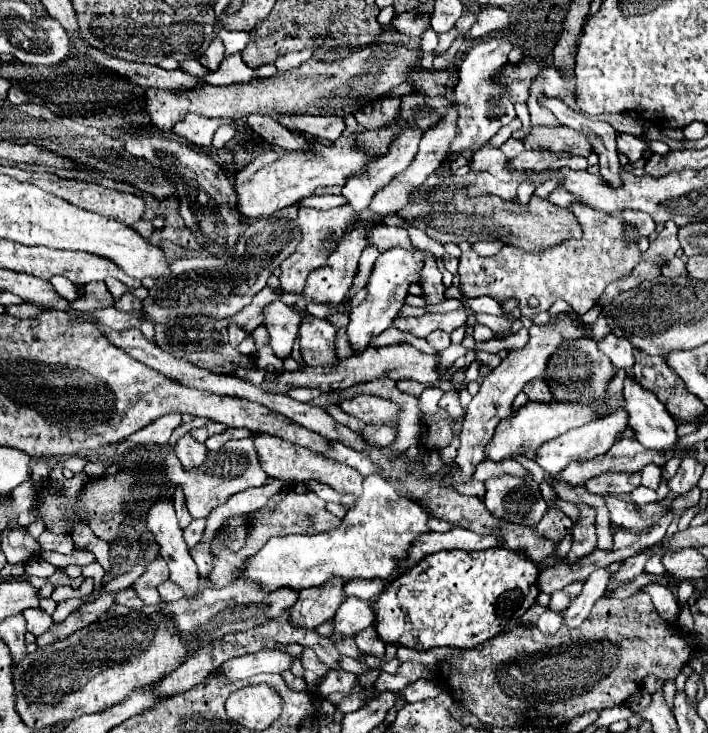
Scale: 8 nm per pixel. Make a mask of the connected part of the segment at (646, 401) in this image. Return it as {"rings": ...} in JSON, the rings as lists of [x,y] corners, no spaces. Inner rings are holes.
{"rings":[[[634,378],[624,384],[624,406],[630,412],[630,430],[644,448],[664,450],[672,446],[676,436],[676,420],[666,412],[654,392],[642,388]]]}

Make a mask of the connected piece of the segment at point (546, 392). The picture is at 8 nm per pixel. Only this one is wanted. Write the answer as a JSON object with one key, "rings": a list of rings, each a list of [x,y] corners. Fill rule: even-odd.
{"rings":[[[532,380],[530,384],[526,384],[524,394],[530,398],[530,402],[550,402],[552,400],[552,392],[544,380]]]}

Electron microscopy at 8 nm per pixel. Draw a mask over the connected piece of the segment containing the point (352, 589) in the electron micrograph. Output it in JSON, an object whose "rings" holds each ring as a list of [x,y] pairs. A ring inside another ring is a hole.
{"rings":[[[352,580],[350,584],[344,586],[346,596],[356,596],[362,600],[374,600],[380,596],[382,588],[386,588],[390,580]]]}

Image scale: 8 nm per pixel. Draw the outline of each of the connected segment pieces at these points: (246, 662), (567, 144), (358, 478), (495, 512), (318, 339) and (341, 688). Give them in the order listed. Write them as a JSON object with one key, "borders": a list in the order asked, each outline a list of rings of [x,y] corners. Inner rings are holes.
{"borders":[[[[260,650],[254,654],[228,660],[220,668],[216,668],[212,674],[222,674],[230,680],[244,680],[244,678],[252,678],[262,672],[282,674],[284,670],[290,668],[292,658],[294,658],[292,654],[280,652],[280,650]]],[[[566,126],[532,128],[530,136],[526,138],[526,146],[528,148],[546,146],[546,148],[552,148],[554,152],[568,152],[568,154],[576,154],[584,158],[588,158],[594,152],[592,144],[586,140],[582,132],[576,132]]],[[[258,434],[254,438],[254,446],[258,450],[262,468],[266,470],[266,474],[270,478],[276,478],[276,480],[282,480],[282,482],[284,480],[294,480],[294,482],[318,480],[322,484],[328,484],[330,488],[334,488],[340,494],[354,494],[354,496],[362,494],[362,480],[364,480],[364,476],[358,470],[352,470],[350,466],[346,466],[342,462],[324,458],[322,454],[314,454],[308,448],[302,448],[302,446],[298,446],[294,442],[286,442],[282,438],[270,436],[270,434]]],[[[506,474],[500,478],[490,478],[484,484],[486,510],[496,518],[534,528],[548,510],[548,504],[540,494],[540,486],[532,480],[532,476],[518,478]]],[[[310,316],[300,324],[300,348],[308,366],[336,364],[336,326],[328,320]]],[[[330,670],[330,672],[326,674],[326,678],[320,682],[320,686],[316,688],[316,692],[318,692],[322,698],[326,698],[326,696],[332,694],[332,692],[342,692],[344,696],[350,696],[354,684],[358,684],[356,674],[344,672],[344,670]]]]}

